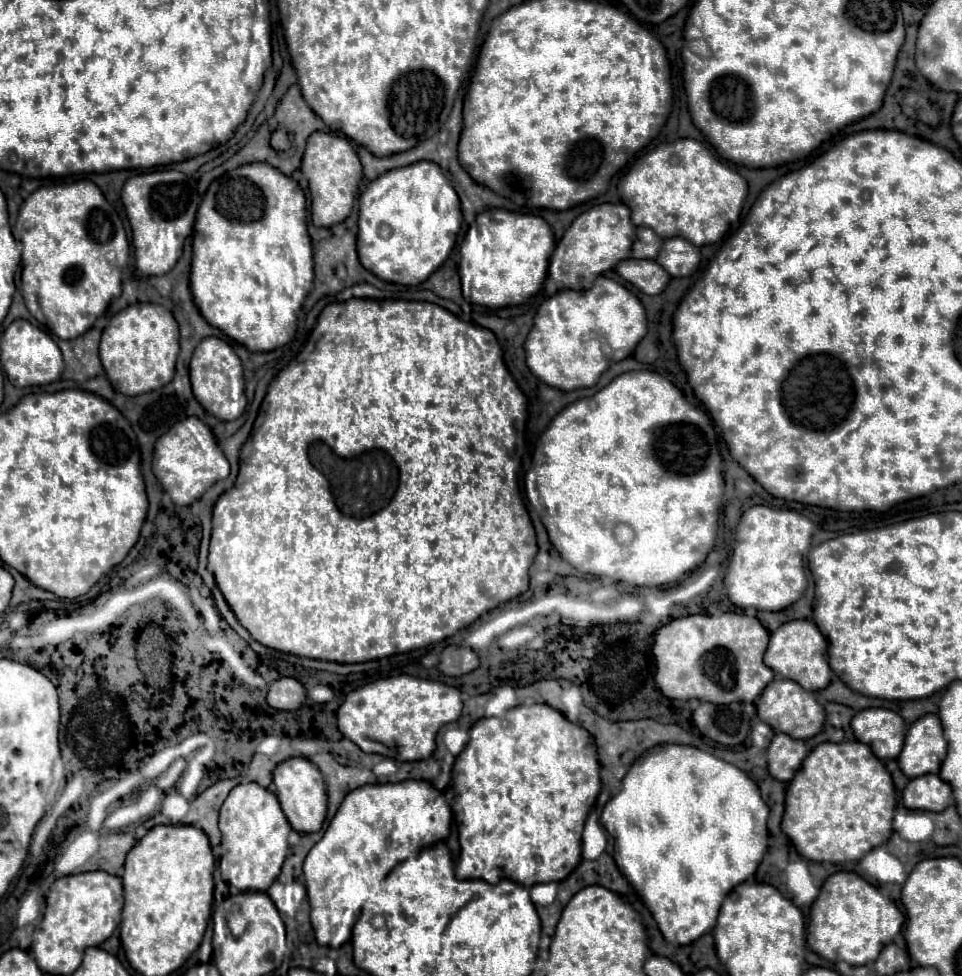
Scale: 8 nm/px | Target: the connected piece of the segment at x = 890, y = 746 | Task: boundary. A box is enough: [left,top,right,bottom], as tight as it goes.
[851,708,905,760]

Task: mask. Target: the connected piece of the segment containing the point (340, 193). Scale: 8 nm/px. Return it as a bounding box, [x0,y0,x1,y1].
[301,132,363,228]

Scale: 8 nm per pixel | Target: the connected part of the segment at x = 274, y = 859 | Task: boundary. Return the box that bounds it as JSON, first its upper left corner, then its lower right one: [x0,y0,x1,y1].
[213,782,291,892]

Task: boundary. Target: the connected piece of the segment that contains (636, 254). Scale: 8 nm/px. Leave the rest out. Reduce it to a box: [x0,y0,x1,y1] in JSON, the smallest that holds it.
[633,228,663,258]

